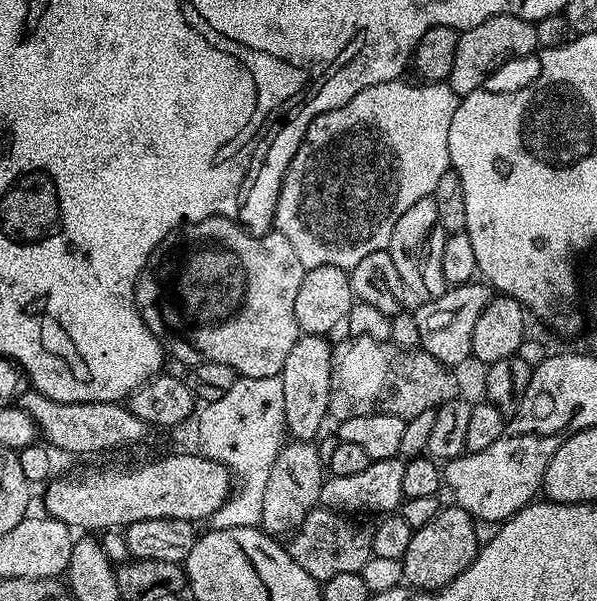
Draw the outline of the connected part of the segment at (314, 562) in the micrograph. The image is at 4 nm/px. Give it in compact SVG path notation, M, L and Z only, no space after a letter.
M323 506L313 508L310 514L306 514L302 526L291 533L286 544L288 553L292 555L294 562L298 562L298 566L302 566L306 570L306 574L310 574L314 579L321 582L334 578L334 574L359 572L365 562L373 556L372 532L369 529L359 528L352 520L355 519L339 512L332 512L329 508Z

